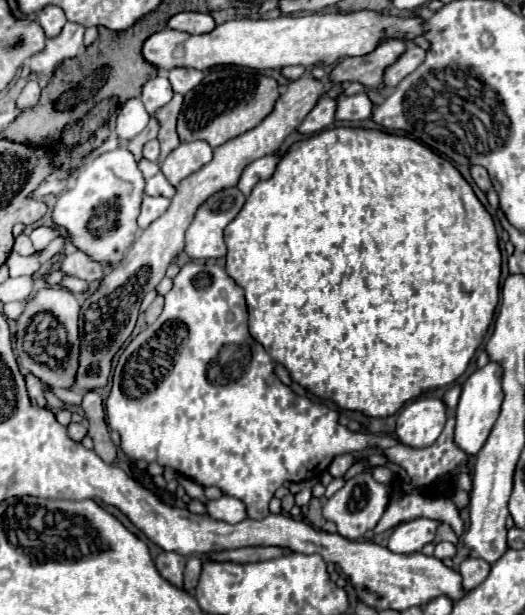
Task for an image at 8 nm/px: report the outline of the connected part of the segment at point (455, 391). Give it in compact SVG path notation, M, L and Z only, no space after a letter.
M452 385L446 395L444 395L444 405L448 409L448 413L454 413L456 411L456 403L458 403L458 397L460 397L460 385Z

